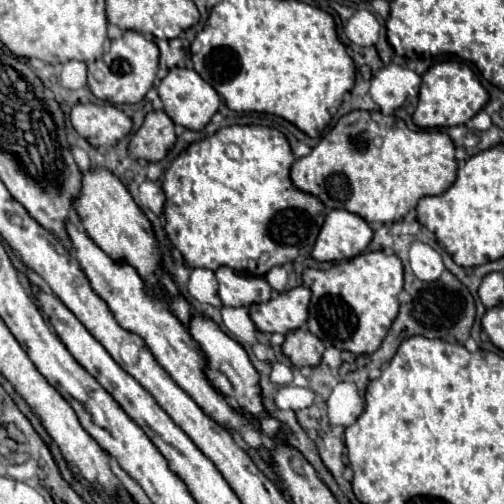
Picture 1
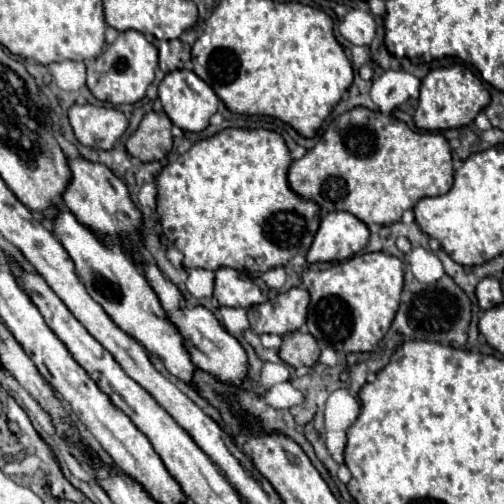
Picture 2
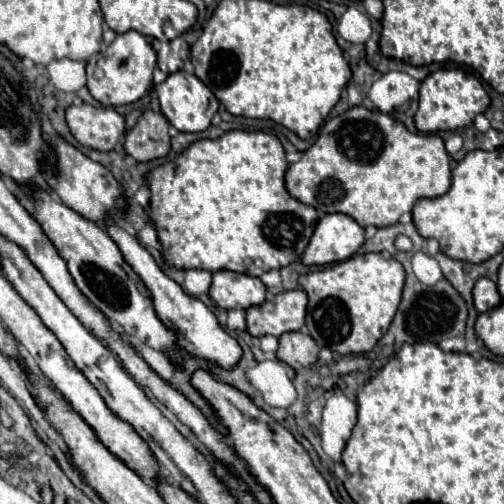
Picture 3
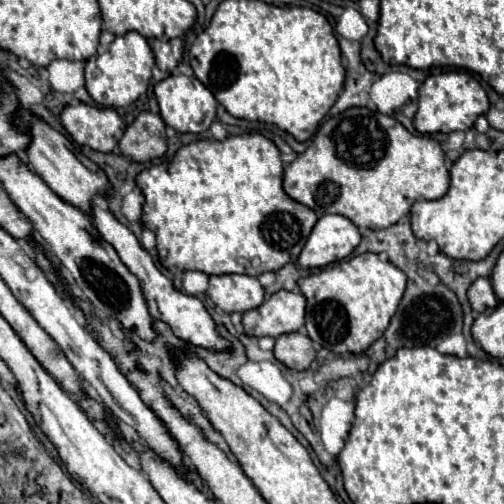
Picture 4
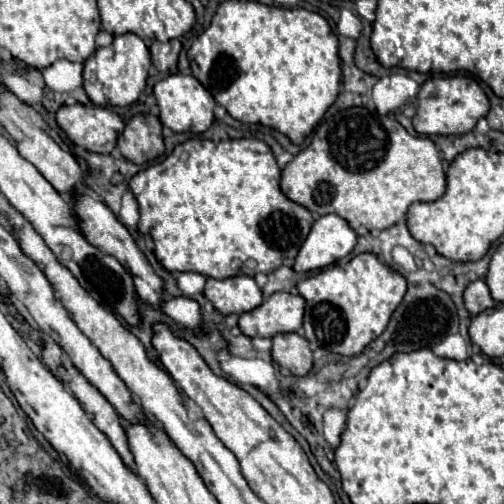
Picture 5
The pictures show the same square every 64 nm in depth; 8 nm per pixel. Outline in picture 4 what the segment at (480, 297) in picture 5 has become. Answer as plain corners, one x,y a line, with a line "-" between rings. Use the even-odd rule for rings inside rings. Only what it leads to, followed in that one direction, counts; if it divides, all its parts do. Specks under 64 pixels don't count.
478,278
472,282
472,286
468,288
468,302
474,312
484,312
498,306
496,294
492,292
492,284
488,278

